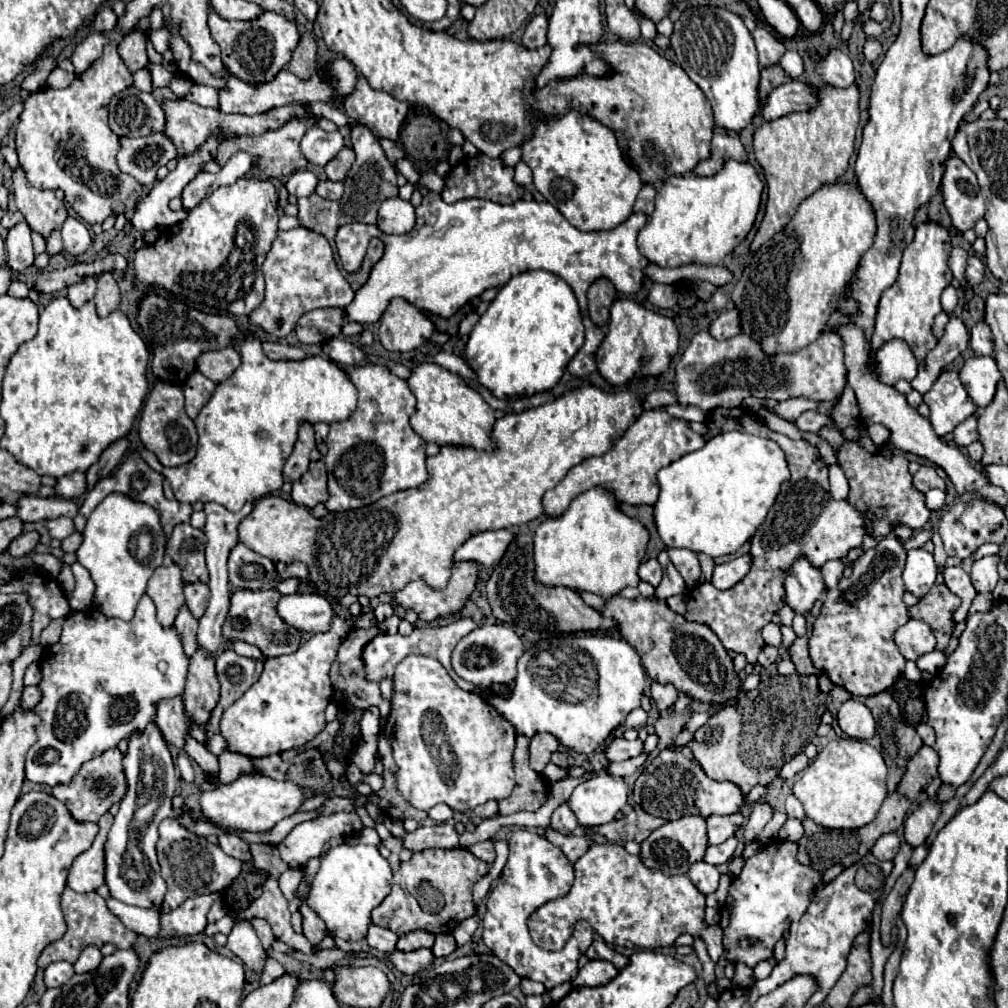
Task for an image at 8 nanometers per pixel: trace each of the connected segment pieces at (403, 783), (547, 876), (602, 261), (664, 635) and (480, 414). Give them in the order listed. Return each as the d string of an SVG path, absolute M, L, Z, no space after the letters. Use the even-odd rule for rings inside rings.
M410 655L396 667L392 711L386 721L384 735L390 739L394 761L398 765L398 789L404 799L418 809L428 811L436 803L446 803L454 811L472 811L490 799L500 801L512 793L512 753L516 741L514 727L500 717L500 713L486 699L458 689L446 669L432 657Z
M518 829L510 837L510 857L502 869L502 875L496 887L488 893L486 899L486 913L482 919L484 925L484 943L486 947L506 965L514 969L516 975L522 979L540 981L546 991L552 991L556 985L572 981L578 973L578 957L586 953L592 943L592 927L586 921L578 921L574 927L572 937L566 941L562 951L544 951L530 939L526 919L548 901L564 897L574 883L574 867L566 859L566 855L546 841L542 835Z
M428 191L422 205L416 207L416 217L416 227L408 235L378 233L384 241L384 255L348 307L314 309L300 317L296 325L300 343L322 343L338 337L340 327L348 321L360 325L376 323L392 297L404 297L418 309L452 317L464 303L486 289L502 287L510 277L530 269L544 269L564 277L580 303L580 311L586 313L586 291L596 279L608 279L616 291L632 295L642 289L644 269L650 265L636 247L636 237L648 223L644 213L630 215L628 221L612 231L580 231L546 201L520 199L510 205L498 205L486 199L462 199L444 203L438 193Z
M612 595L600 613L614 619L618 633L638 649L650 679L658 683L672 683L678 691L696 701L732 703L736 699L740 677L732 669L728 651L722 647L712 629L708 629L708 625L690 623L682 615L674 613L664 601L642 595L636 599Z
M424 361L414 365L406 383L416 397L416 411L410 417L410 425L426 443L492 449L490 429L496 421L494 409L458 373L452 373L436 363Z

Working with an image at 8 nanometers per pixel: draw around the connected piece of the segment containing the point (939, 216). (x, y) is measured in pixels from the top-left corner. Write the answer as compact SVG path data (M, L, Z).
M936 193L932 199L930 199L930 205L927 203L917 210L913 219L913 225L917 226L917 222L924 221L925 219L932 219L932 221L938 221L940 225L944 225L946 229L952 229L950 225L950 215L944 207L944 201L942 201L942 193Z

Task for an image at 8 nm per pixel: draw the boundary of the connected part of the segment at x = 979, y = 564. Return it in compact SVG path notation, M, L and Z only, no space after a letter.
M992 555L992 557L984 557L980 561L974 561L972 565L972 573L970 573L970 579L972 579L972 585L978 593L982 595L988 595L992 593L996 581L1000 579L998 577L998 571L996 571L996 563L998 563L998 555Z

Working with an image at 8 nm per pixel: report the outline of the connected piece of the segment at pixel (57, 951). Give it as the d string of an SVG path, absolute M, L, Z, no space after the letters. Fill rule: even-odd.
M66 887L64 893L62 893L62 911L64 911L64 919L68 923L68 931L64 933L62 939L50 943L42 951L42 955L38 959L38 967L40 969L46 969L54 961L70 961L70 963L74 963L78 959L80 951L86 945L102 947L104 943L112 943L116 949L128 949L136 941L136 933L130 931L130 929L126 929L120 923L120 919L110 913L108 907L106 907L106 903L104 903L104 899L98 893L94 893L94 891L92 893L76 893L76 891L72 891L72 889Z

